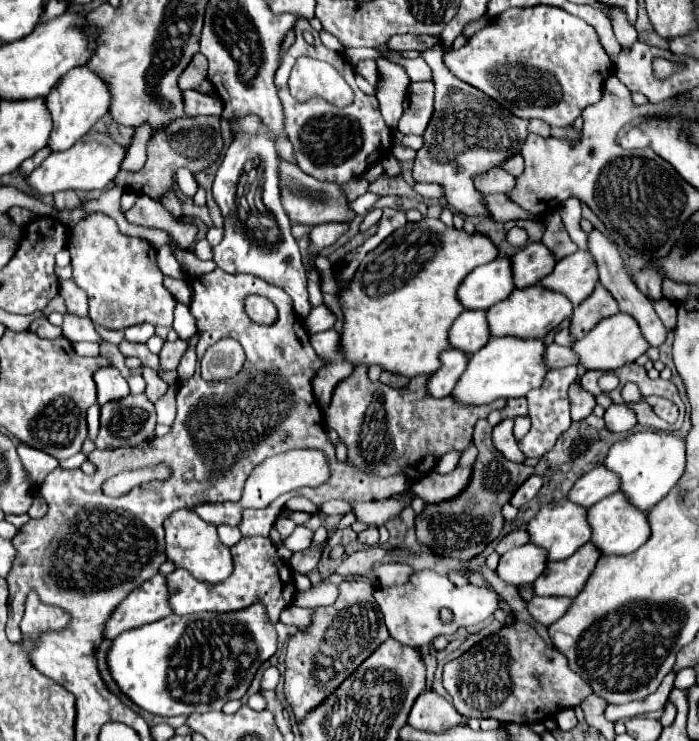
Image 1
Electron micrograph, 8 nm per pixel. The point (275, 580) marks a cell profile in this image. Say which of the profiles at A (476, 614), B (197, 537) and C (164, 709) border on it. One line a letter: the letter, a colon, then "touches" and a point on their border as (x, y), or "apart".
A: apart
B: touches (207, 581)
C: touches (229, 612)

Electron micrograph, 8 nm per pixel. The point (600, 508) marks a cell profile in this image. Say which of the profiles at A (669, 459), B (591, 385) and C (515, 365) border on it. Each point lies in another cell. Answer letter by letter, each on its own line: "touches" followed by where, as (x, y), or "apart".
A: touches (631, 503)
B: apart
C: apart

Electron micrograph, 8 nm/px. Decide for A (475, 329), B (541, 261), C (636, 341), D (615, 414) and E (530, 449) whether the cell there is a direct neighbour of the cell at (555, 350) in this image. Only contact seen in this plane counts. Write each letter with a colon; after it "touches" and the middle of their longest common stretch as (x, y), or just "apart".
A: apart
B: apart
C: touches (575, 354)
D: apart
E: touches (561, 367)

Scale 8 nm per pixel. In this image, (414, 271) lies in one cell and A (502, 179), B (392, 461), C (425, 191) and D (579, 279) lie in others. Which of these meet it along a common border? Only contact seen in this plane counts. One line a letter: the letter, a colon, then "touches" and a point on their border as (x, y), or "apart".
A: apart
B: touches (345, 358)
C: apart
D: apart

